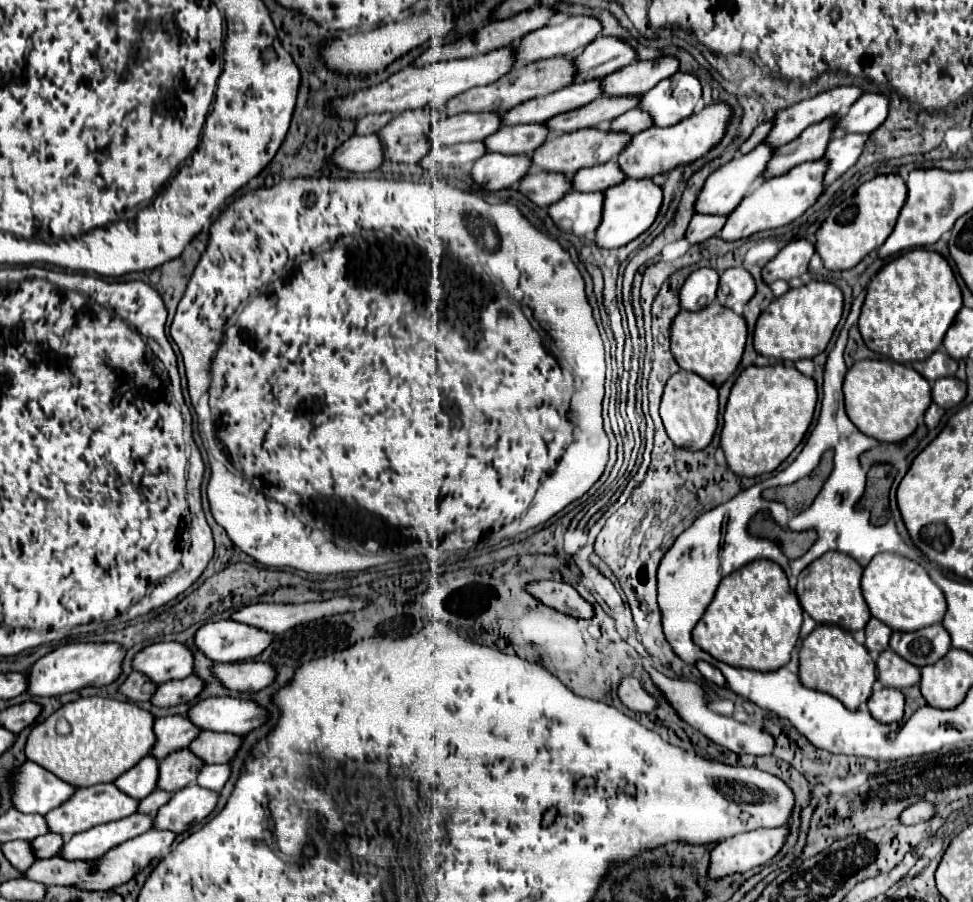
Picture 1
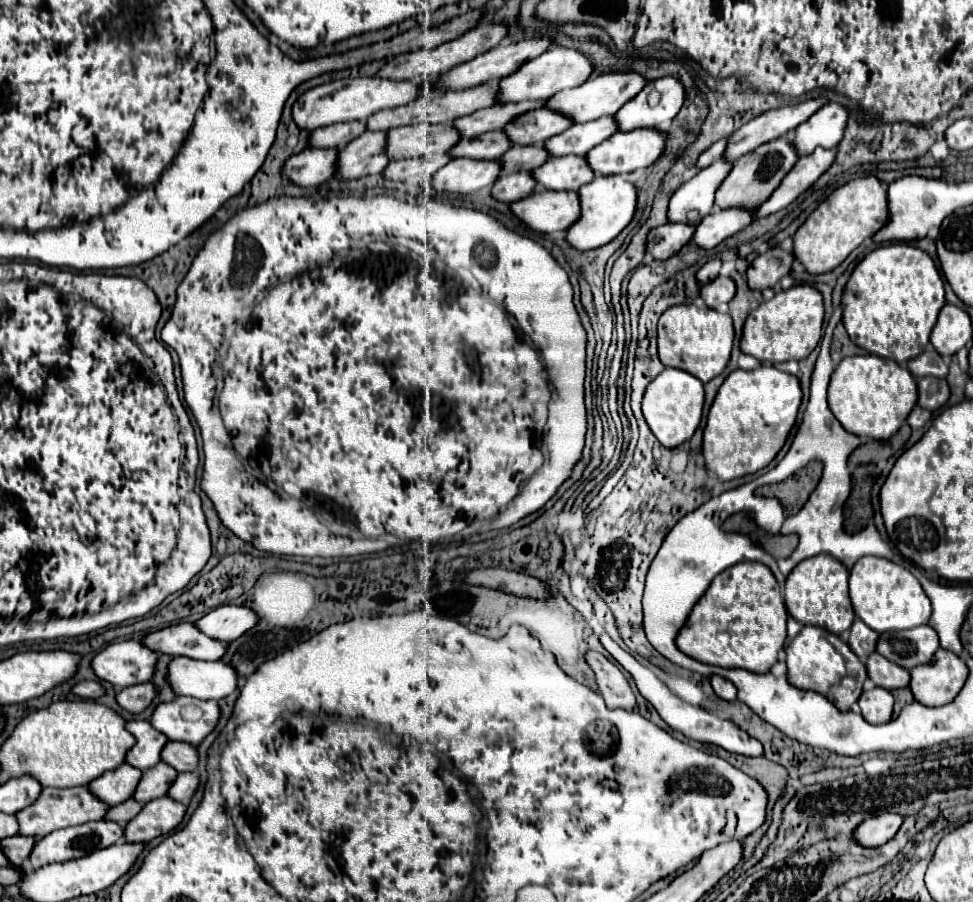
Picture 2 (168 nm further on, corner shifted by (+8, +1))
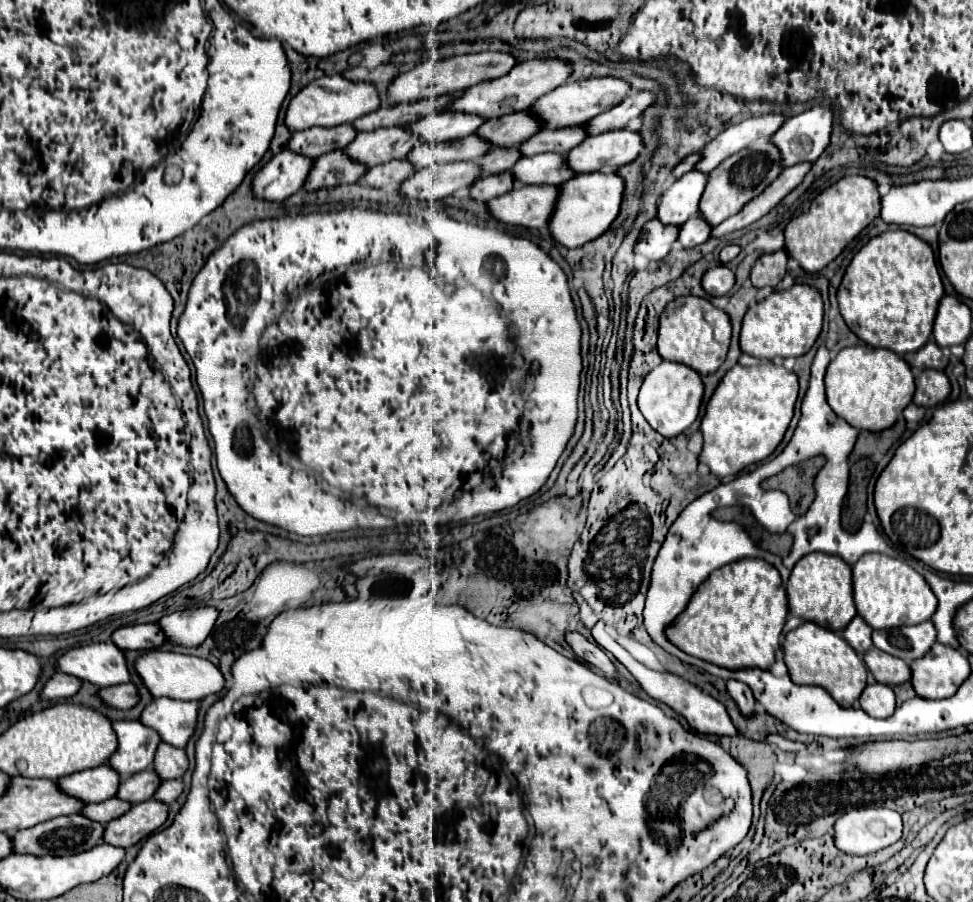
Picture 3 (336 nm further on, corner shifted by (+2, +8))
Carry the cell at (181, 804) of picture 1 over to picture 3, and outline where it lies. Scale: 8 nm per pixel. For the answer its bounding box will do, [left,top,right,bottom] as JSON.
[100,798,168,848]

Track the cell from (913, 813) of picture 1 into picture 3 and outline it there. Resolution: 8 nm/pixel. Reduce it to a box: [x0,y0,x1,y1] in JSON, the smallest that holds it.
[834,808,902,856]

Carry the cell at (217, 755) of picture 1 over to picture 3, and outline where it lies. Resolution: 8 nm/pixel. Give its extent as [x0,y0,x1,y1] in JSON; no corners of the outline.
[154,744,188,780]

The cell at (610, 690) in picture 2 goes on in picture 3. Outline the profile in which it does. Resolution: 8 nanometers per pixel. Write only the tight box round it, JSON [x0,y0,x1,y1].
[566,632,616,678]

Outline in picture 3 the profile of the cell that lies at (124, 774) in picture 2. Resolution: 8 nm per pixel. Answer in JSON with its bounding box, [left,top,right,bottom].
[56,764,120,802]

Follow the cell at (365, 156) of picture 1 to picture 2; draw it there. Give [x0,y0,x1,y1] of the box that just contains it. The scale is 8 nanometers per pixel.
[284,147,340,187]

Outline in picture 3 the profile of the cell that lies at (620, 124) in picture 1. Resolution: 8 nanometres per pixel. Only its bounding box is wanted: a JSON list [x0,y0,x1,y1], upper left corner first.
[518,126,586,156]

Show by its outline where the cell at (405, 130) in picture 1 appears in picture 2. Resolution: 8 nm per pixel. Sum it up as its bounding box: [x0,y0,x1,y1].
[336,131,390,181]

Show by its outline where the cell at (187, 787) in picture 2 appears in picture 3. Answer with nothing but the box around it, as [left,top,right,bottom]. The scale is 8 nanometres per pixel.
[154,780,182,804]

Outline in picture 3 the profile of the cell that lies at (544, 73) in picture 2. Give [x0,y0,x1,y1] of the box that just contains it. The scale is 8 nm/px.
[446,60,570,118]

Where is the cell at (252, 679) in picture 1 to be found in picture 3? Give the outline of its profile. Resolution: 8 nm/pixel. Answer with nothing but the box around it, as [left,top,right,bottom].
[136,650,224,700]

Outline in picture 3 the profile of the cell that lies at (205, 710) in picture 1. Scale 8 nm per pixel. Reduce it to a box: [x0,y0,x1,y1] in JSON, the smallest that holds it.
[140,698,198,748]

